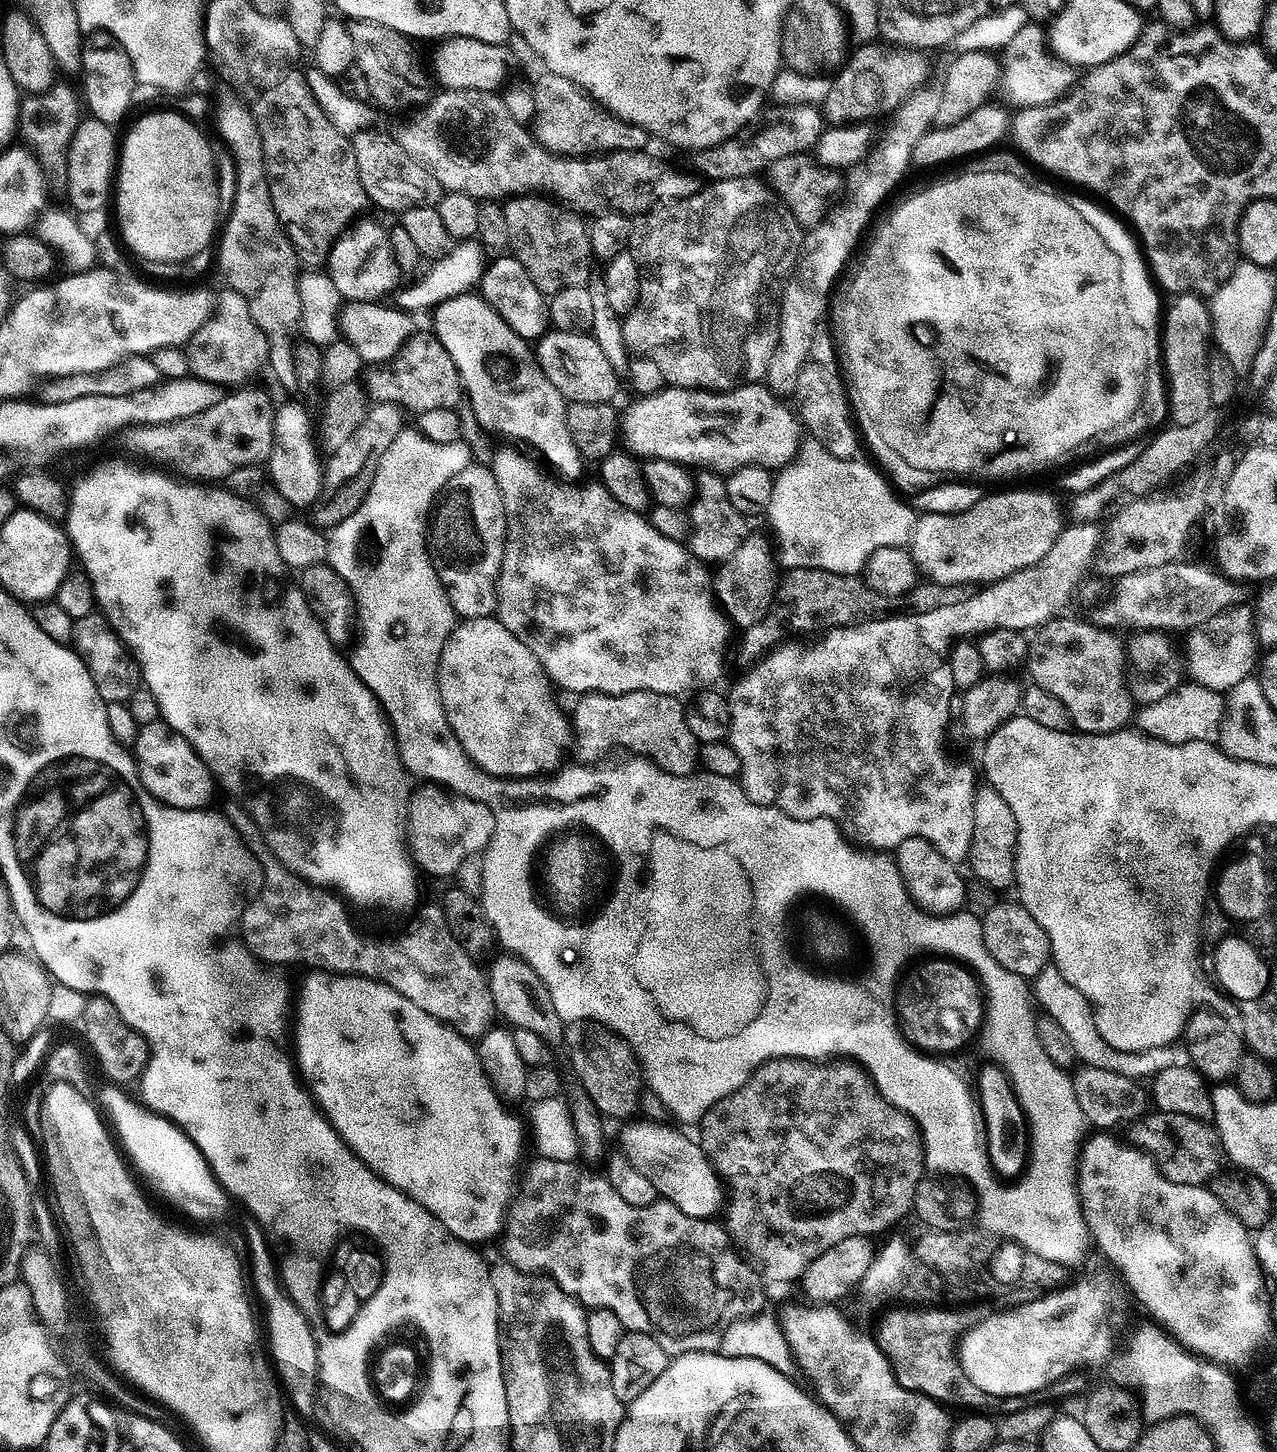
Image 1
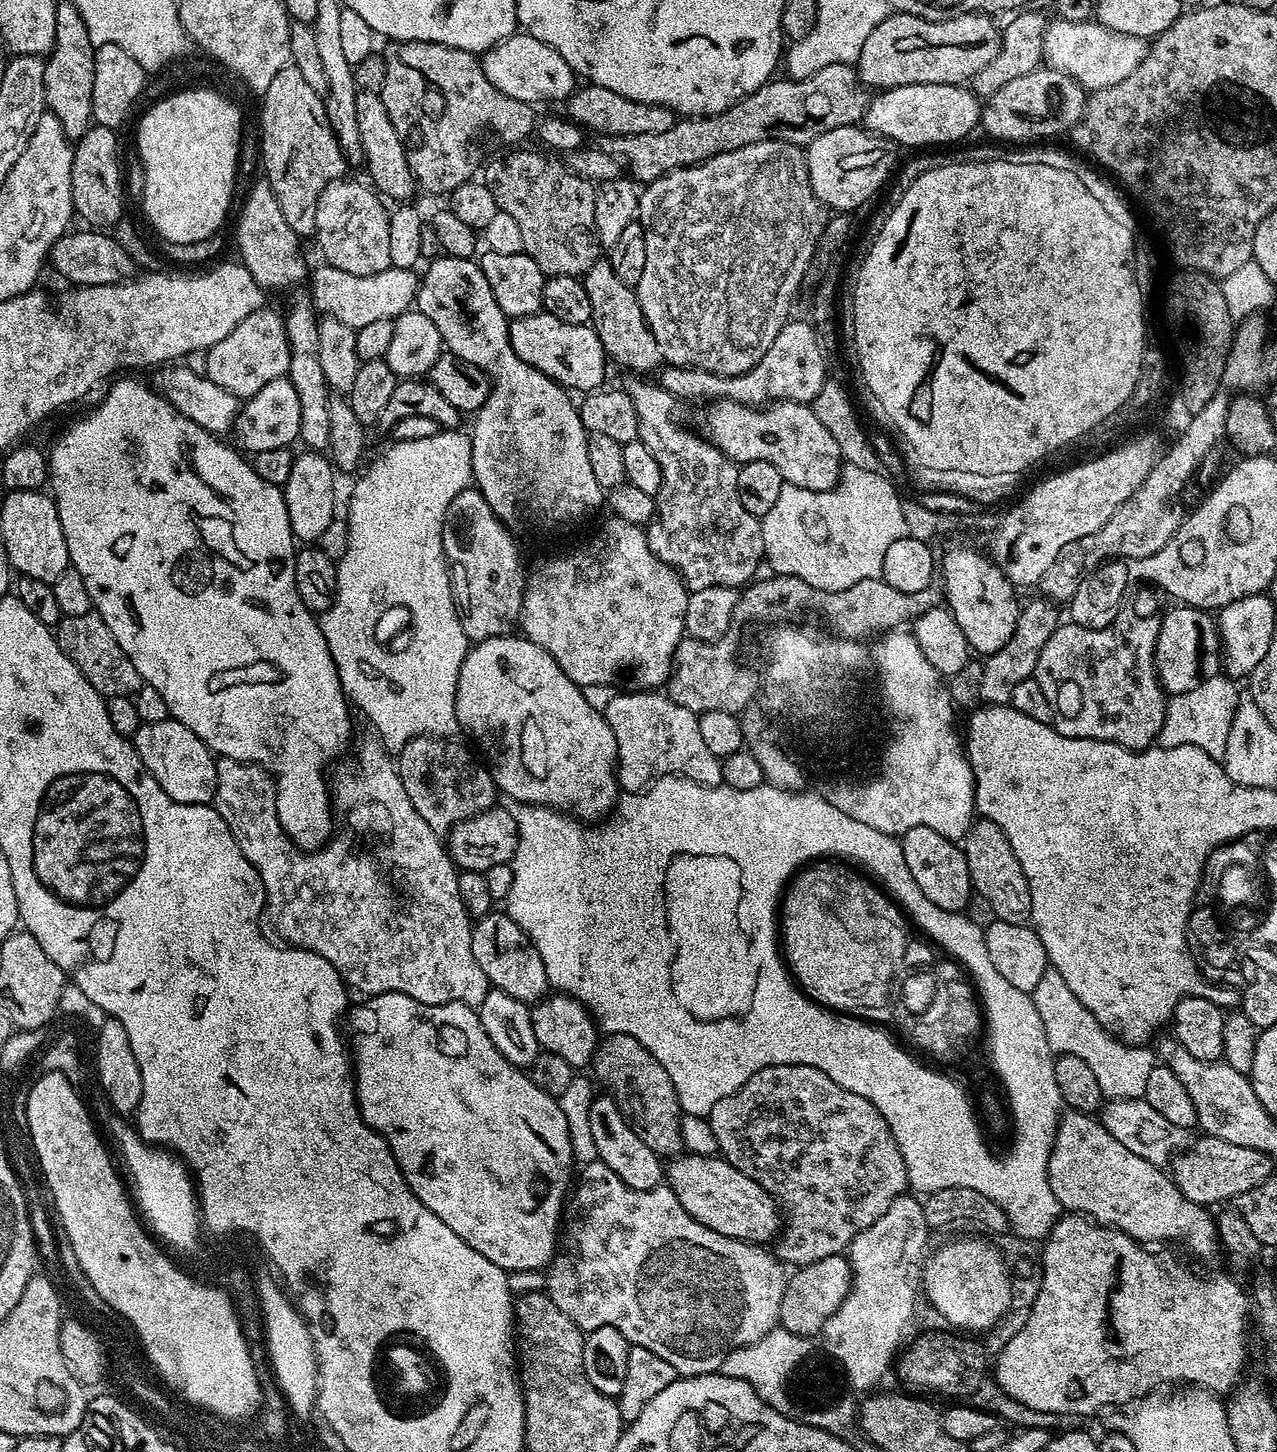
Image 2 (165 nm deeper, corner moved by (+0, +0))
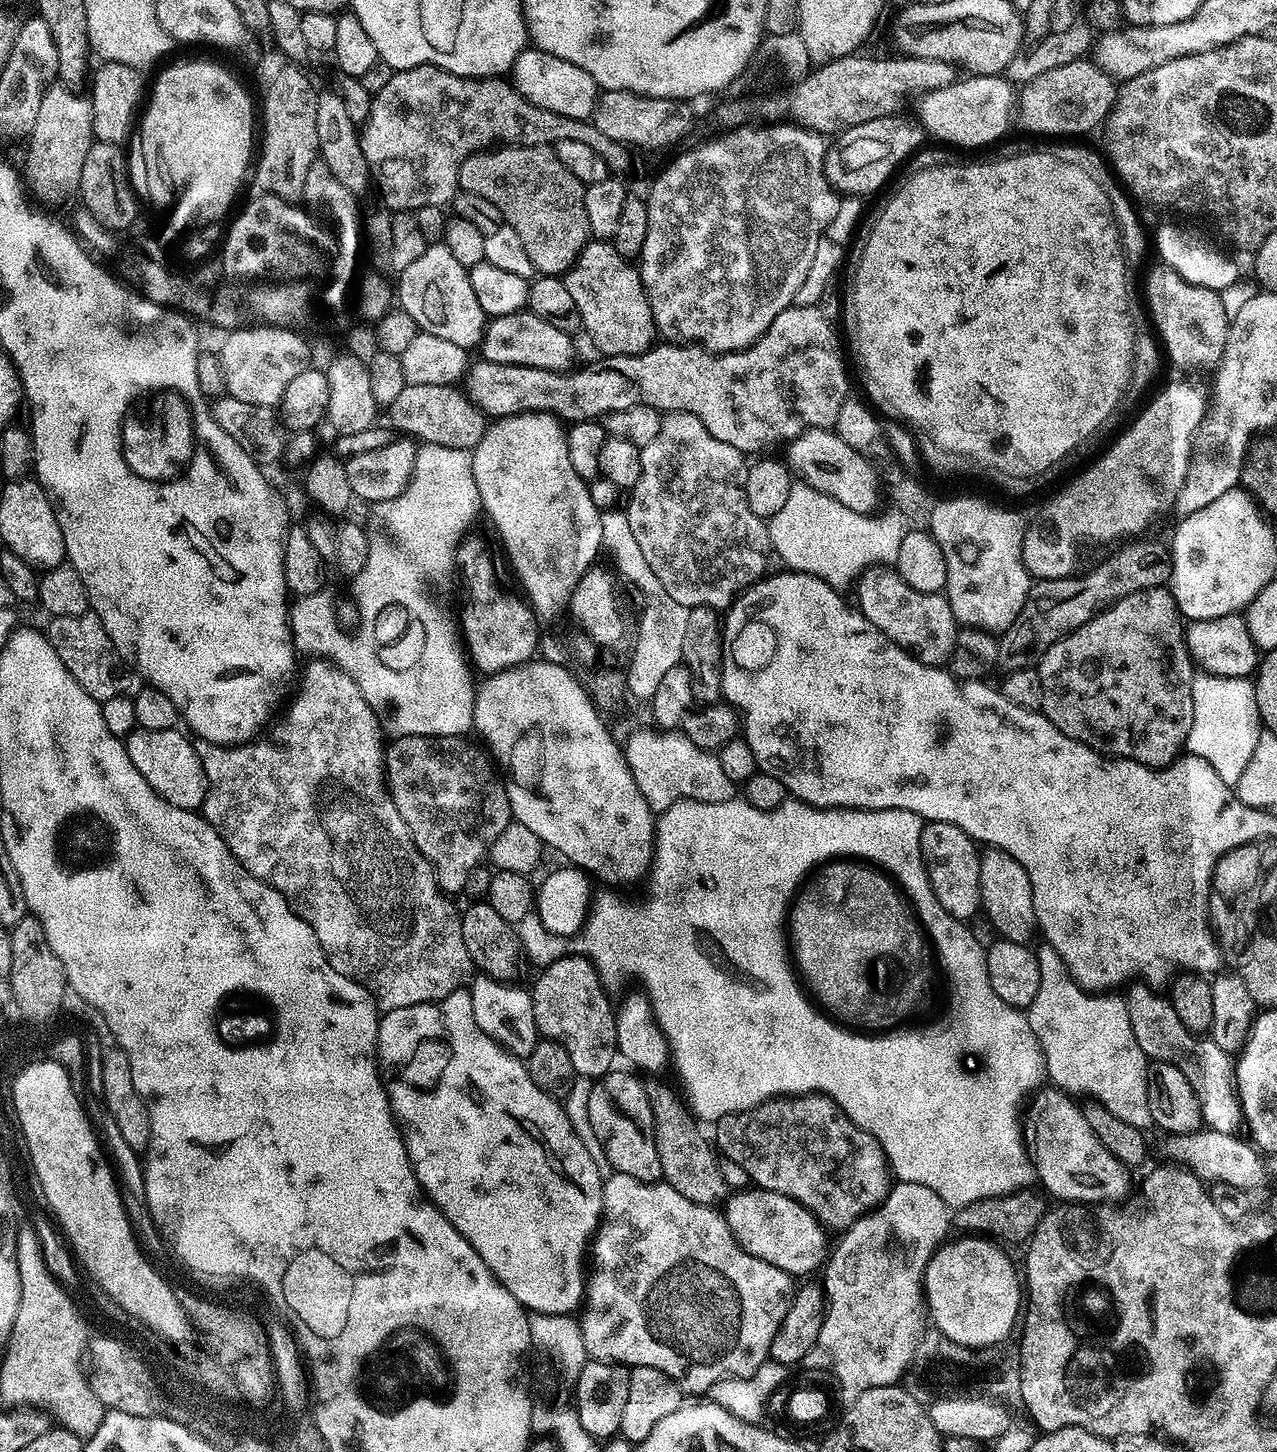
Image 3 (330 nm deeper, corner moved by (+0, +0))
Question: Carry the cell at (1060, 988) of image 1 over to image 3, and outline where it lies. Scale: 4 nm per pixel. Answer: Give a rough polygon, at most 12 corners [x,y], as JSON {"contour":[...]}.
{"contour":[[1047,942],[1026,1009],[1047,1079],[1147,1129],[1148,1066],[1123,995]]}

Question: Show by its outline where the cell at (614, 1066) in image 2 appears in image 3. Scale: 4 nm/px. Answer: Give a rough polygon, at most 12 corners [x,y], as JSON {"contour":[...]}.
{"contour":[[648,1088],[663,1183],[716,1206],[730,1189],[675,1094]]}

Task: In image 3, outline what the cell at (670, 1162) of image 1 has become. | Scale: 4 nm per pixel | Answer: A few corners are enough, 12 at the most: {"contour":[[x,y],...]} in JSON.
{"contour":[[752,1190],[726,1216],[754,1258],[823,1269],[829,1233],[794,1198]]}

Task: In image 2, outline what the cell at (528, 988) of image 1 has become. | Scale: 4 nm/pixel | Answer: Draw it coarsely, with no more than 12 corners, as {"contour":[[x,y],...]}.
{"contour":[[503,911],[479,917],[472,949],[495,991],[532,1006],[550,985],[528,935]]}

